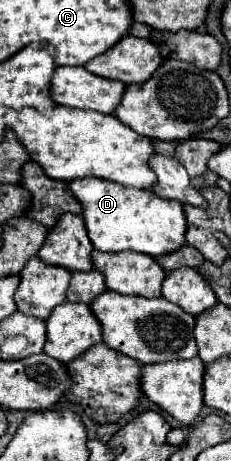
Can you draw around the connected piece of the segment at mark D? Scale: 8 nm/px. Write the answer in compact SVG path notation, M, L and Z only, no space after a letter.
M78 178L70 182L70 190L84 208L82 218L86 222L88 236L100 252L136 250L158 258L176 252L186 244L186 214L182 204L174 200L162 200L150 190L126 188L102 178Z

